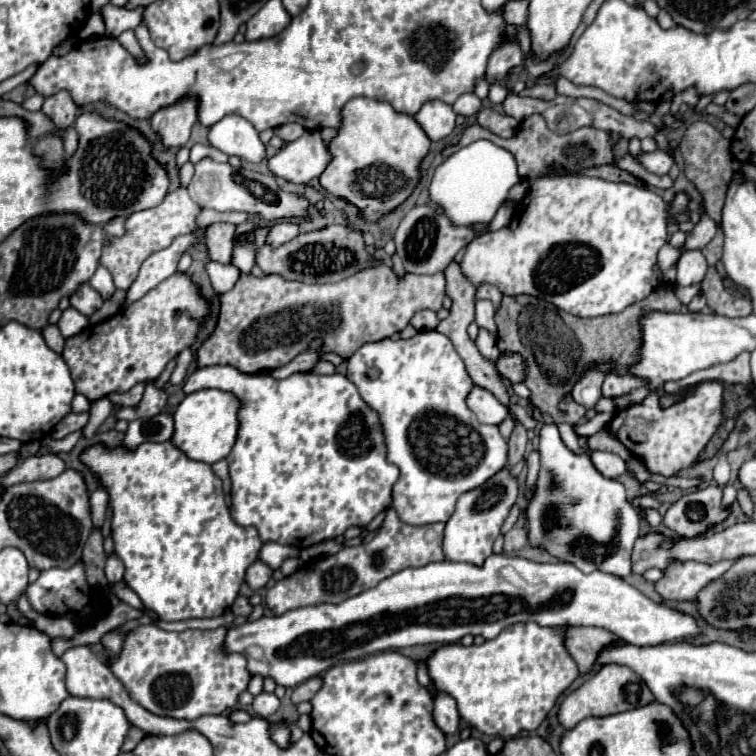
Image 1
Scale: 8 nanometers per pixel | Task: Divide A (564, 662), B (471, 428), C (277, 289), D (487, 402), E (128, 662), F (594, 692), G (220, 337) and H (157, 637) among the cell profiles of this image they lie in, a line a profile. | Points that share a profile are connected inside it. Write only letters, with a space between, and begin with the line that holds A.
A
B
C G
D
E H
F

